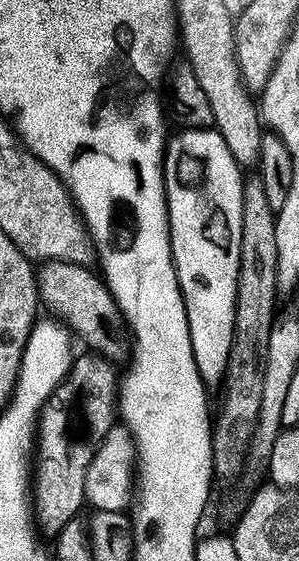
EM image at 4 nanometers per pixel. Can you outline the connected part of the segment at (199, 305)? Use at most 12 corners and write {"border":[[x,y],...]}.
{"border":[[216,129],[165,147],[175,271],[206,390],[235,335],[243,169]]}

